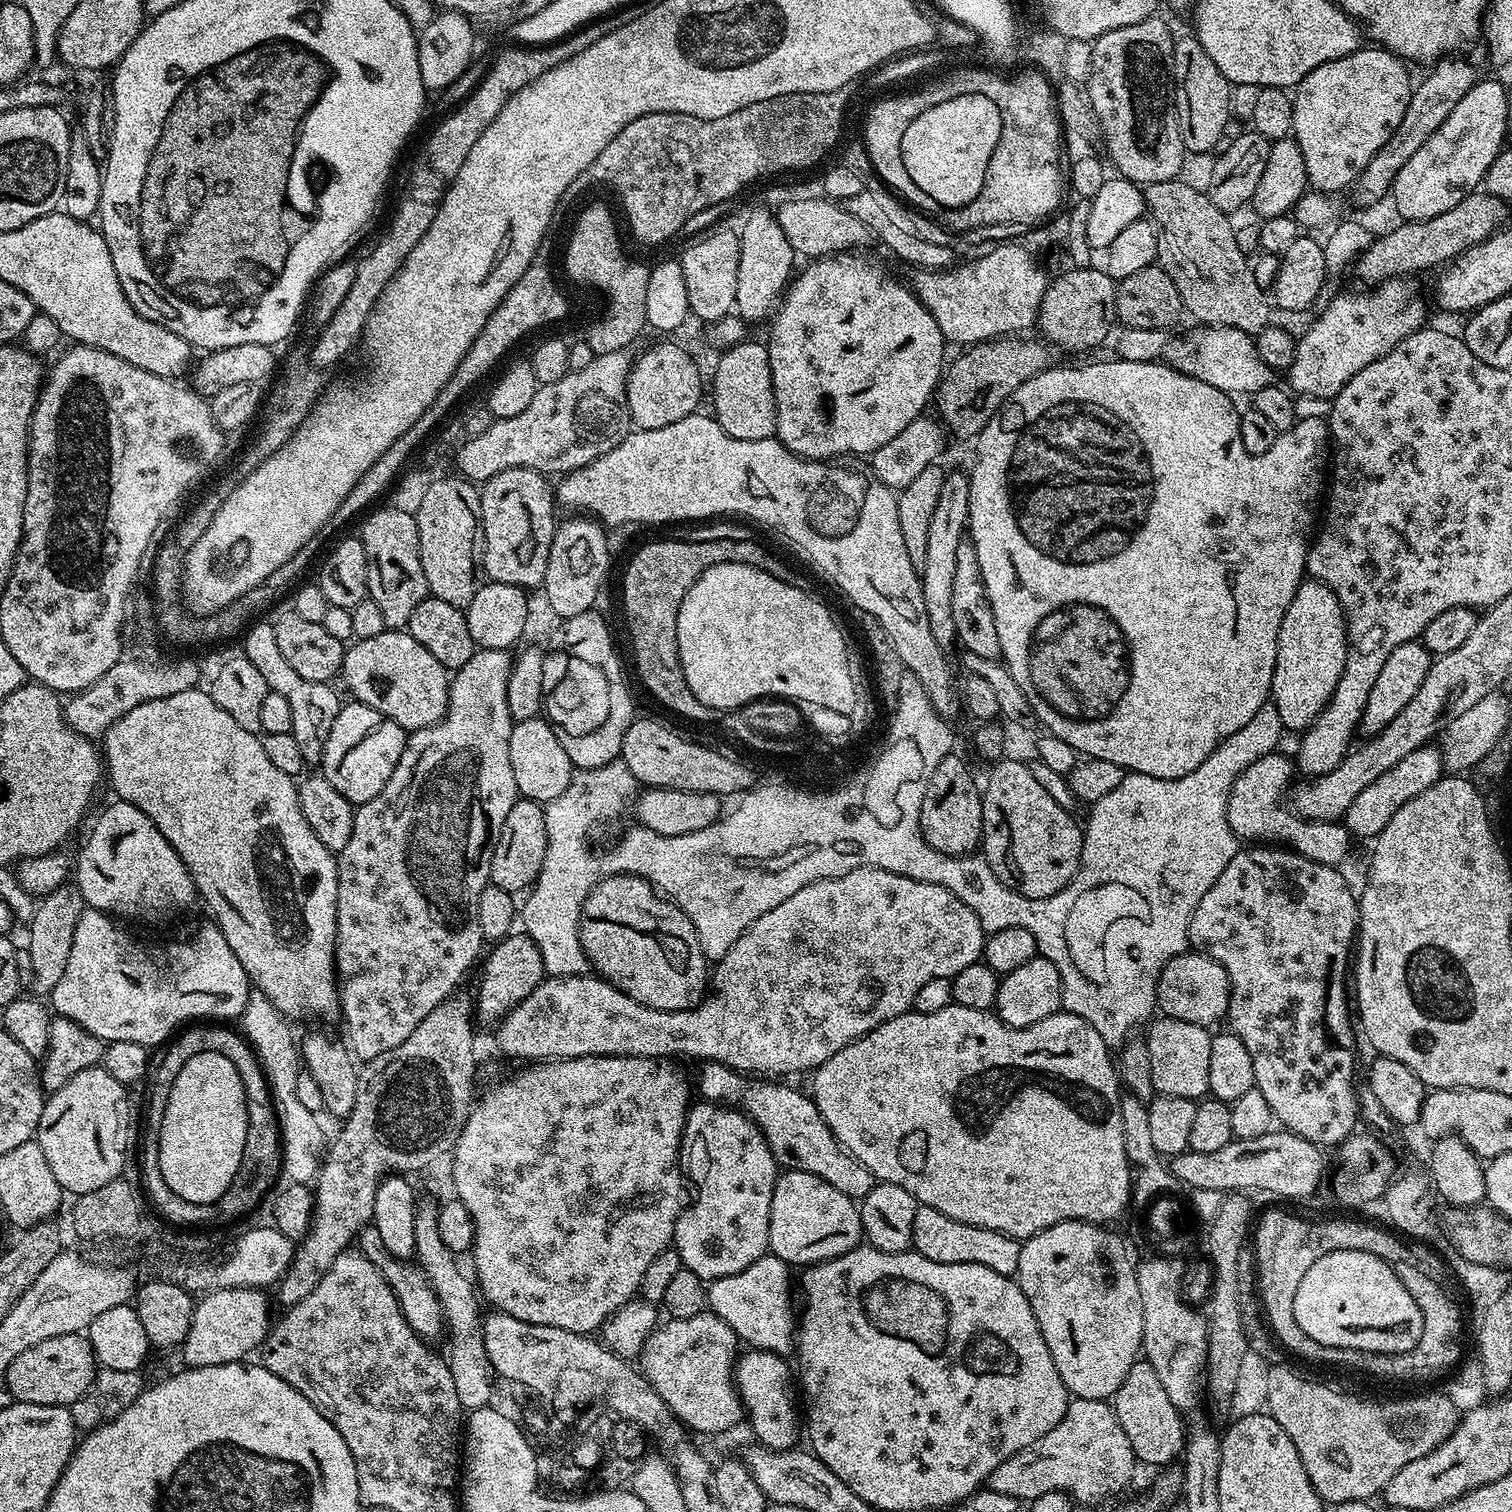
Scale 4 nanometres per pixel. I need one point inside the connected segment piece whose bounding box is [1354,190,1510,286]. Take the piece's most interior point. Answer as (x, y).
(1414, 246)

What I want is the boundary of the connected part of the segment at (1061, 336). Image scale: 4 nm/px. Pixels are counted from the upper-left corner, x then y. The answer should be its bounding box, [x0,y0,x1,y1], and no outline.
[1039,266,1117,352]

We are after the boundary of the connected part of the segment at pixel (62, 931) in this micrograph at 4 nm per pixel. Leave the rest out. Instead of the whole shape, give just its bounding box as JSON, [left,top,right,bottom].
[26,882,85,997]

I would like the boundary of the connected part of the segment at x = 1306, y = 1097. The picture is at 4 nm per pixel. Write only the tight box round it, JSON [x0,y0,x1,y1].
[1188,846,1361,1146]

